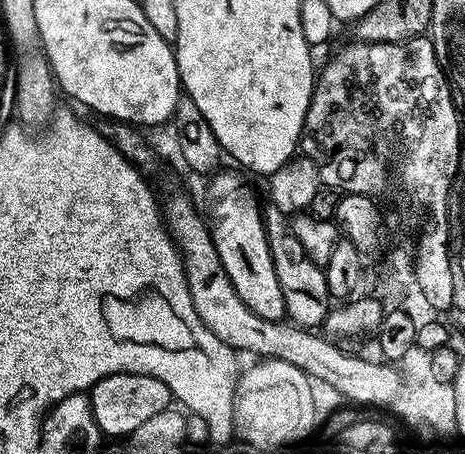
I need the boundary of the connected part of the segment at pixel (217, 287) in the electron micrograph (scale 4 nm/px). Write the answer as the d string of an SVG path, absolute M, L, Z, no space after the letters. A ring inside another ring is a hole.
M172 197L163 202L162 216L164 227L169 237L176 243L176 251L184 264L184 274L188 284L190 303L194 311L198 311L198 319L212 332L212 336L222 339L233 351L246 349L257 354L259 358L274 357L277 362L286 362L298 367L317 382L325 381L332 389L337 389L344 397L349 397L357 406L375 406L382 396L382 390L376 384L382 380L380 371L374 369L374 362L364 362L358 355L352 357L343 353L335 340L327 336L319 337L316 331L307 328L295 329L287 325L287 320L271 321L262 319L251 304L248 305L240 298L238 290L232 286L225 258L220 258L216 250L216 241L208 234L208 225L200 218L198 210L192 206L188 197ZM330 340L330 341L327 341ZM360 404L360 405L359 405Z

